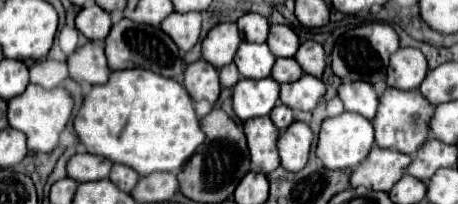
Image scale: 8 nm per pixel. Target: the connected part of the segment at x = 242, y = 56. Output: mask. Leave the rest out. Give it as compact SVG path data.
M242 42L234 56L234 64L238 66L240 76L254 78L254 80L268 78L274 62L276 62L276 58L272 56L272 52L266 44Z

